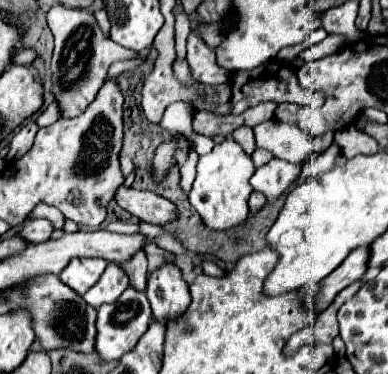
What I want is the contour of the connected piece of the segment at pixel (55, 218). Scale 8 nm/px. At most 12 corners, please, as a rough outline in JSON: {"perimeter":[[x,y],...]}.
{"perimeter":[[38,204],[24,221],[48,219],[63,230],[65,217],[54,206]]}

